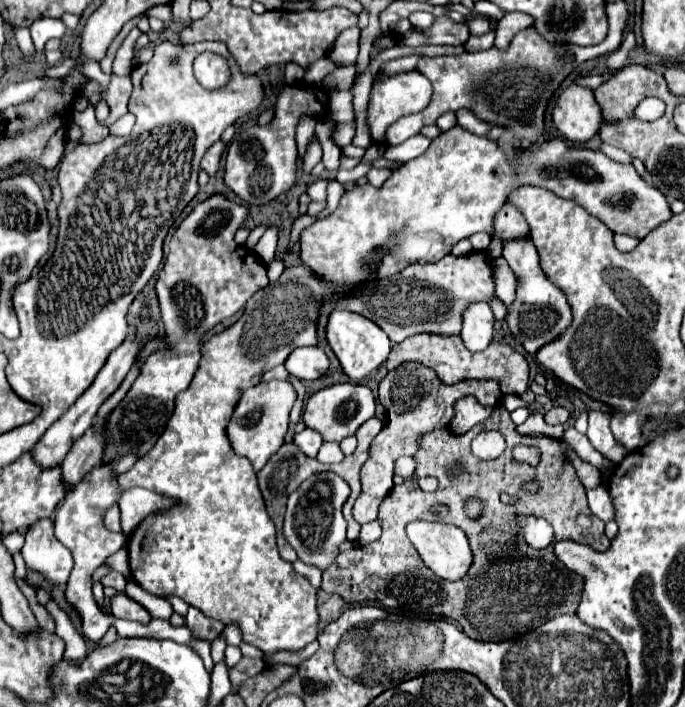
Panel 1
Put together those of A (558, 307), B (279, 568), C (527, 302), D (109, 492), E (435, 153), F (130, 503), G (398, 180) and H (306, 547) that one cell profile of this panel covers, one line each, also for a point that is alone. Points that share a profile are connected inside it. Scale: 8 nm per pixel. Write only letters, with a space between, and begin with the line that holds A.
A C
B
D
E G
F
H

